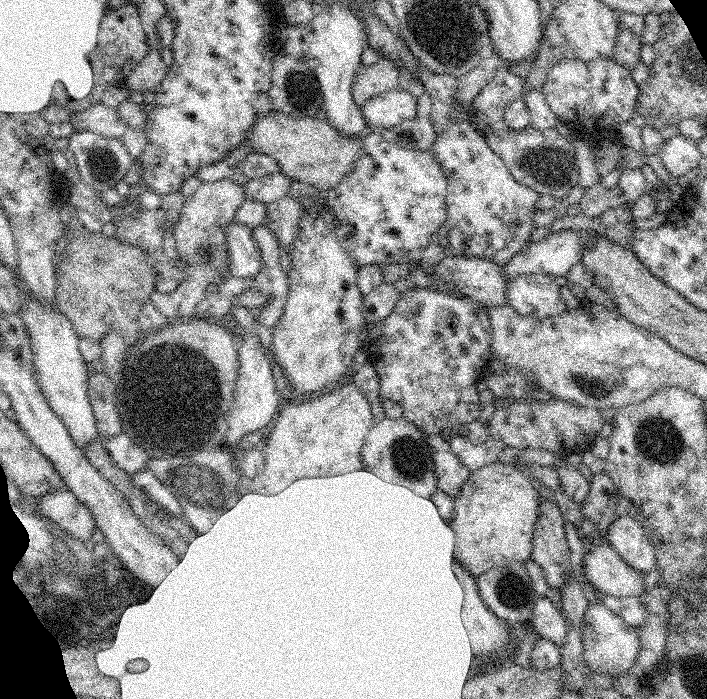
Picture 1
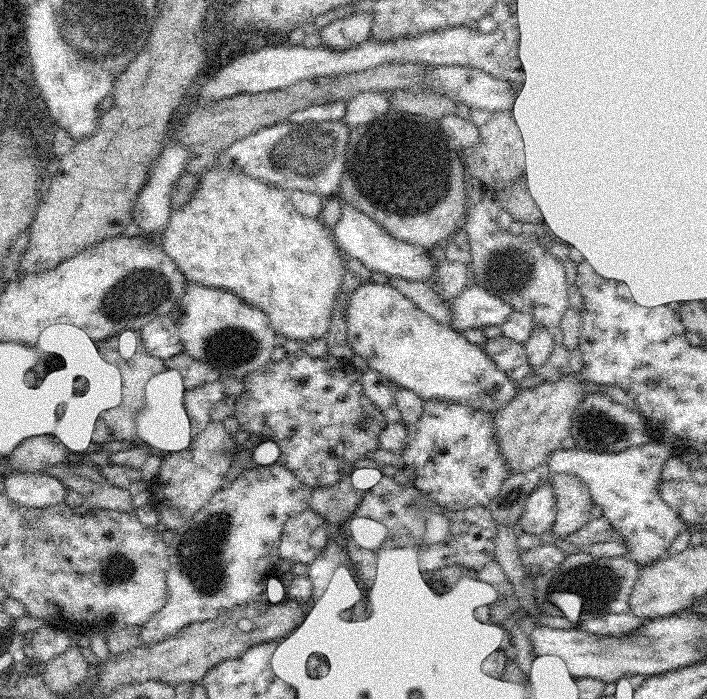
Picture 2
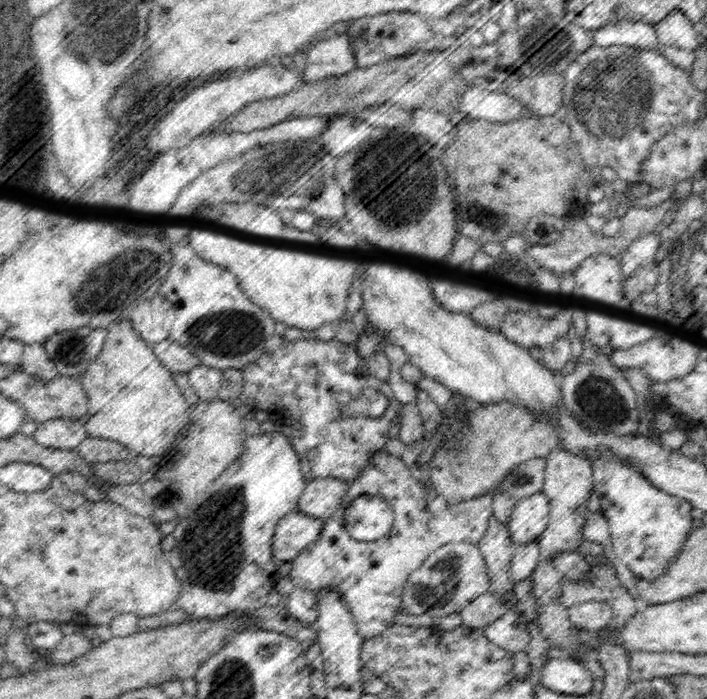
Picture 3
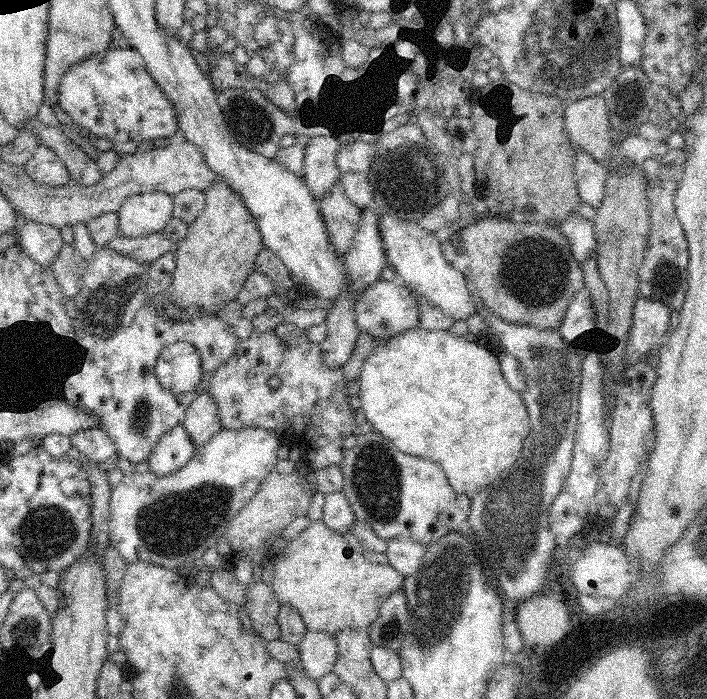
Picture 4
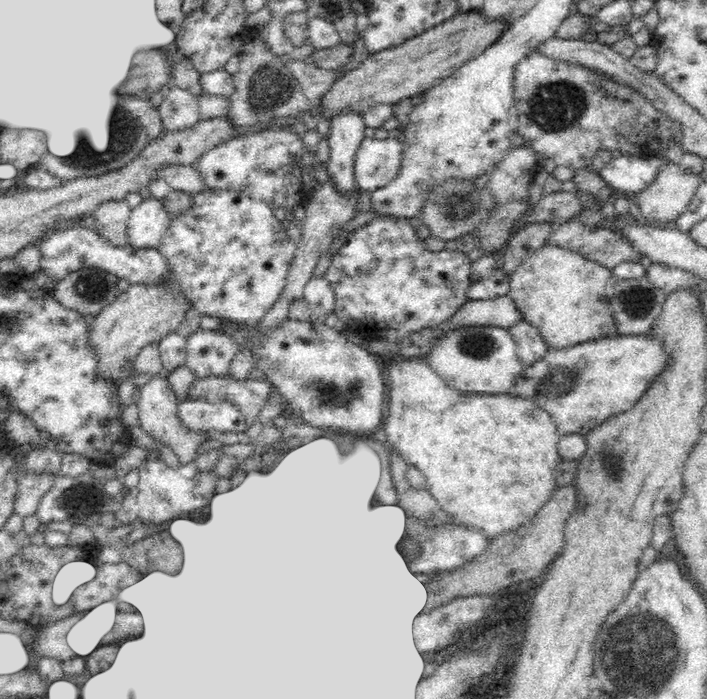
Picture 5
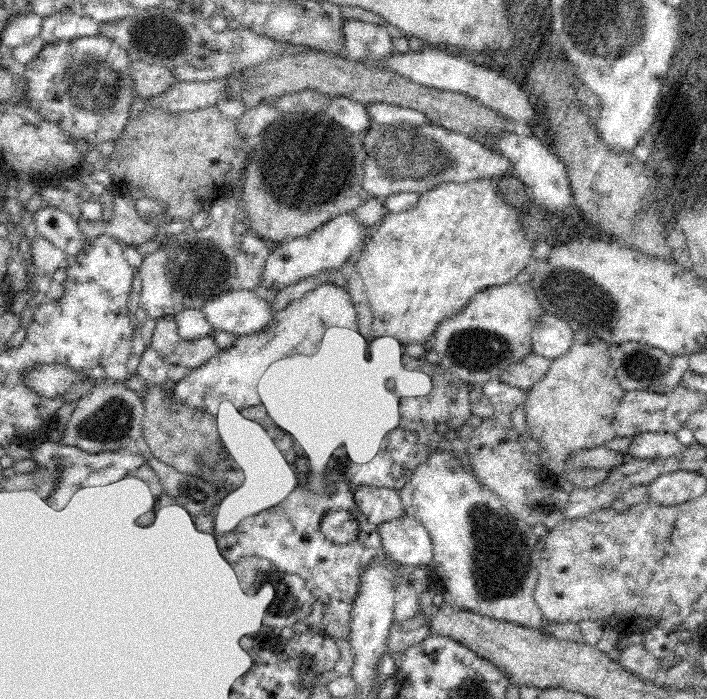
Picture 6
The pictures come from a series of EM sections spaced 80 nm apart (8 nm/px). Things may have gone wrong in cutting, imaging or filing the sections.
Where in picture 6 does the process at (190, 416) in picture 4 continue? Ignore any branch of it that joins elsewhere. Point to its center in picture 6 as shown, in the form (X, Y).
(379, 505)

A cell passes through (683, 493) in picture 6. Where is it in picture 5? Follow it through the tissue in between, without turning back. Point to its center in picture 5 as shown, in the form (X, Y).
(630, 173)

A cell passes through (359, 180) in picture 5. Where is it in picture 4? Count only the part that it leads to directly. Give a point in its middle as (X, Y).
(176, 448)

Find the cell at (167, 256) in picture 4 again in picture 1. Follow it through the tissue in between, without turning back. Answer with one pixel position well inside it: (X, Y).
(489, 214)

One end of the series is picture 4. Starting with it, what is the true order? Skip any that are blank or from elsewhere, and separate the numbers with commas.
4, 3, 6, 2, 1, 5

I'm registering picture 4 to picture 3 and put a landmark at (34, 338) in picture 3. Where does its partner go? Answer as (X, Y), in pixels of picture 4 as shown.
(408, 666)

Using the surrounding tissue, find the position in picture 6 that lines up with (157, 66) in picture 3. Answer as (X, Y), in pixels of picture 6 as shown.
(547, 55)

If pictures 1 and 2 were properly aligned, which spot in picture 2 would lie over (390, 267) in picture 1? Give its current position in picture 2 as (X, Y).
(405, 424)

